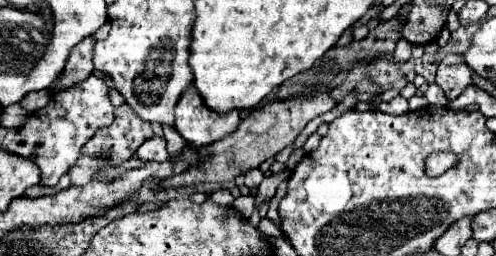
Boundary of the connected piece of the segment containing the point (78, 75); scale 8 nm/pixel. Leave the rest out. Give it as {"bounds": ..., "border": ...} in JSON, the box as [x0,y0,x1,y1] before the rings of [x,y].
{"bounds":[49,39,93,91],"border":[[[83,39],[81,43],[77,43],[77,47],[73,47],[73,51],[69,53],[69,59],[65,63],[65,69],[61,73],[61,77],[49,87],[51,91],[63,91],[69,89],[71,85],[87,79],[93,73],[93,39]]]}

